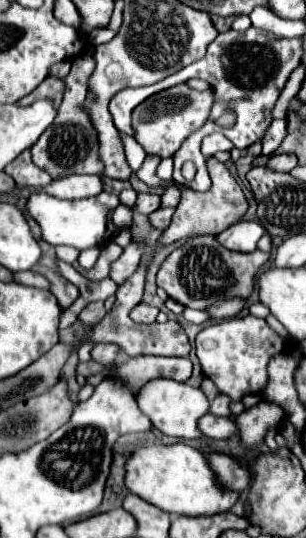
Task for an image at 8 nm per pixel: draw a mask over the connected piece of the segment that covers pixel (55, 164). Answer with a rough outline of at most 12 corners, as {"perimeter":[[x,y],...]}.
{"perimeter":[[73,59],[57,117],[31,147],[53,179],[103,169],[79,103],[95,59]]}

